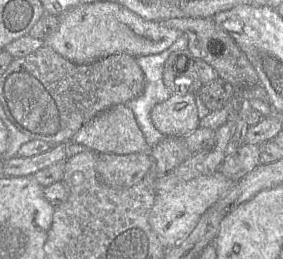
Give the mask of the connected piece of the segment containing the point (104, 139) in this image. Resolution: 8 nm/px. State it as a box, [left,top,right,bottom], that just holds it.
[71,104,152,156]

